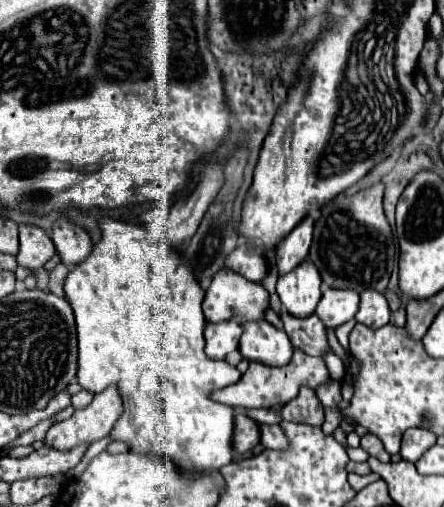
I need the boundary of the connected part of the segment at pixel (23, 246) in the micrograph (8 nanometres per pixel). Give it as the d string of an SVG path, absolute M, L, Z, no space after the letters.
M34 225L20 227L20 251L16 255L20 267L36 271L44 267L44 263L50 261L54 255L56 255L54 243L40 227Z

